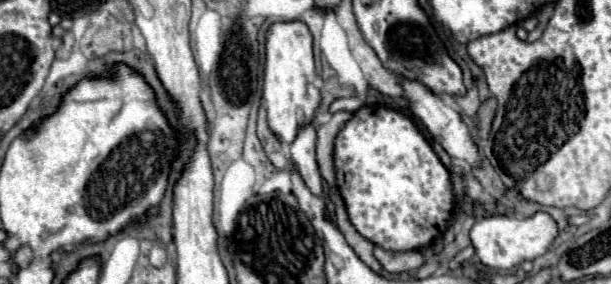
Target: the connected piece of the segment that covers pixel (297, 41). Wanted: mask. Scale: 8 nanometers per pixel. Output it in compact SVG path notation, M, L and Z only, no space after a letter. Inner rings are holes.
M303 22L273 24L269 28L263 102L267 110L269 128L279 138L279 142L291 144L303 126L313 124L317 108L321 104L321 92L317 88L311 32Z

